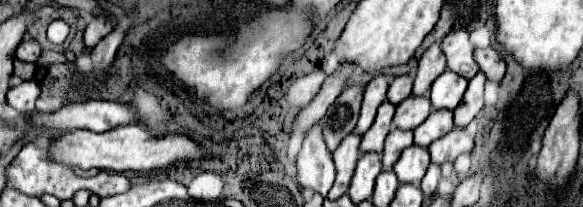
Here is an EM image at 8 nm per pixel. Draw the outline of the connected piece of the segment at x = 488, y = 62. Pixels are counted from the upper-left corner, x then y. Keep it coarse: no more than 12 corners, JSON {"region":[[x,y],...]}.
{"region":[[494,47],[476,49],[474,57],[490,81],[504,77],[506,63]]}

